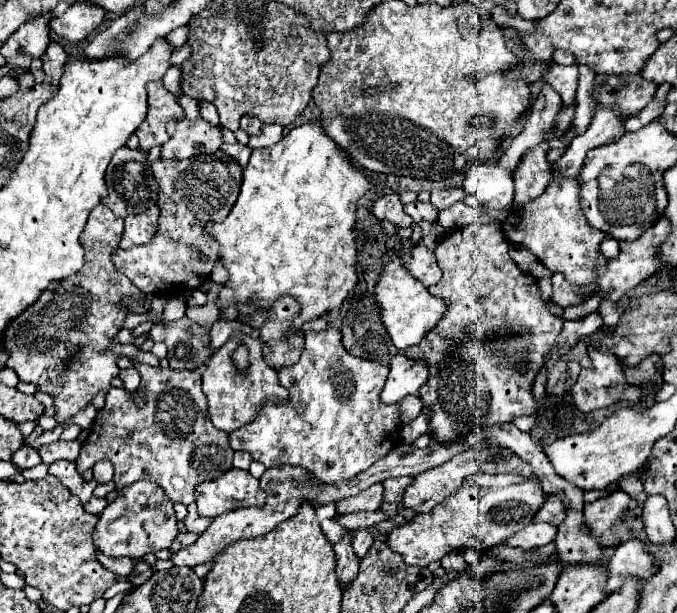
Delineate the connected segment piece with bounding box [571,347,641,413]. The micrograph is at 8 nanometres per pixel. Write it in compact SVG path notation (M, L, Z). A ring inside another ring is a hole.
M589 347L589 359L591 359L593 367L581 369L577 383L571 387L571 395L573 395L573 401L579 411L591 413L595 409L609 407L611 403L617 403L617 401L637 403L641 399L641 389L627 383L627 379L623 375L623 367L621 367L619 359L615 359L615 355L603 353L603 351L599 351L599 347Z

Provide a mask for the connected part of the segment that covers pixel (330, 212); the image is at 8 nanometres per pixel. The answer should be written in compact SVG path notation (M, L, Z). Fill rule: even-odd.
M315 119L315 121L307 121L295 129L291 129L275 147L271 149L263 149L263 151L253 151L251 159L249 159L249 165L245 167L243 171L243 183L241 183L241 191L239 191L239 197L237 197L237 203L235 207L231 209L231 213L227 215L225 221L221 223L211 223L207 231L211 231L215 235L215 239L221 243L221 249L219 249L219 257L223 259L225 267L229 269L229 281L227 281L227 287L219 293L219 301L217 301L217 307L223 309L227 307L227 303L237 303L237 311L239 315L249 315L261 307L269 309L273 305L273 301L281 295L295 295L301 303L301 315L295 319L293 327L301 327L305 321L309 319L315 319L331 309L337 309L343 299L349 295L349 291L359 283L359 275L357 275L357 255L363 251L365 243L367 243L367 235L361 233L357 229L357 223L355 223L355 213L357 213L357 199L361 199L367 191L371 189L371 181L365 177L363 171L359 171L355 165L353 165L353 159L329 137L325 135L325 127L321 123L321 119ZM257 295L257 305L251 307L247 305L247 301Z

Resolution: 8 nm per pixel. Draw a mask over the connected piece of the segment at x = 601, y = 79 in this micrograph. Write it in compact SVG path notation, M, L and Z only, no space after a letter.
M595 75L595 99L601 105L615 103L623 117L639 113L657 91L657 83L639 79L637 75Z

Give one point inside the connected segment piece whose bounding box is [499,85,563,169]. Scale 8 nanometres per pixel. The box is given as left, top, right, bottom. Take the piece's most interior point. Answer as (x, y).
(545, 107)

